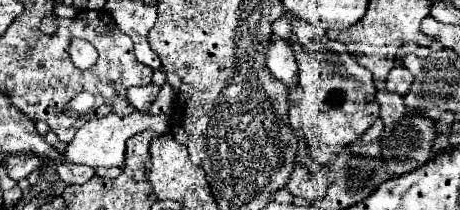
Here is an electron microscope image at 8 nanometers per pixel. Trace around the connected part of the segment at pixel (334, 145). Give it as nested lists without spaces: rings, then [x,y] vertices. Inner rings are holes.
[[[301,45],[295,49],[297,61],[299,61],[299,87],[303,89],[305,97],[301,103],[301,137],[307,141],[313,159],[319,165],[331,165],[337,153],[341,153],[343,147],[353,145],[379,117],[379,103],[375,99],[377,85],[373,83],[369,71],[355,63],[355,59],[349,53],[329,53],[329,51],[317,51],[309,49],[305,51]]]

